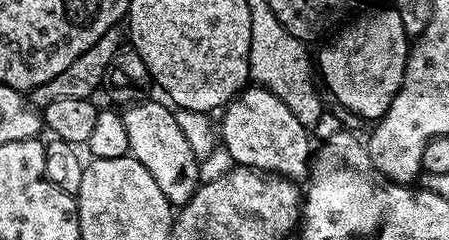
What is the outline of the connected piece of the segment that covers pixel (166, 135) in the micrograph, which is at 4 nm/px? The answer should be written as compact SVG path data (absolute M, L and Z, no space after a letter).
M153 102L137 103L122 112L125 133L129 133L129 155L149 169L153 181L157 181L157 189L165 193L172 205L182 205L195 196L196 189L201 185L201 161L193 149L189 149L189 141L185 141L185 133L181 133L181 125L177 125L175 111L166 102Z

